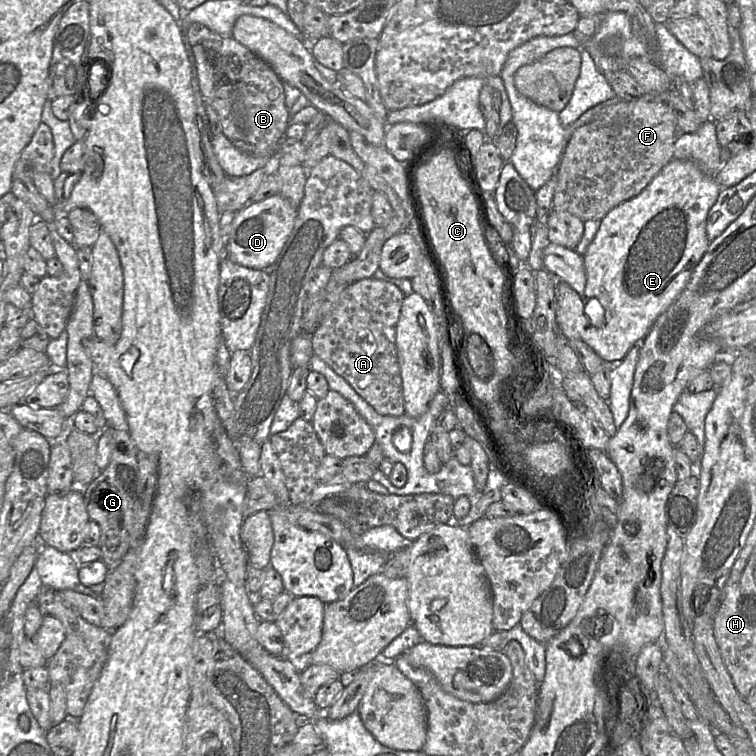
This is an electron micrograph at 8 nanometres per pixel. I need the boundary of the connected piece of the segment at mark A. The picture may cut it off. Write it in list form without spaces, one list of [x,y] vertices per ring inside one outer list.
[[[374,277],[358,280],[342,291],[337,306],[311,335],[313,353],[383,416],[404,414],[402,379],[396,354],[396,324],[404,298],[402,291],[390,282]]]

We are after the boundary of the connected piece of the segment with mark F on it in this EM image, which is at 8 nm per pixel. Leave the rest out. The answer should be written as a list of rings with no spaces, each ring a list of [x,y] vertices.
[[[639,98],[622,99],[615,105],[603,110],[595,120],[576,128],[564,149],[557,173],[557,183],[554,192],[552,210],[564,210],[579,217],[581,220],[601,220],[611,209],[638,195],[660,172],[660,170],[673,159],[674,142],[680,131],[677,130],[677,120],[672,109],[664,102],[642,100]]]

